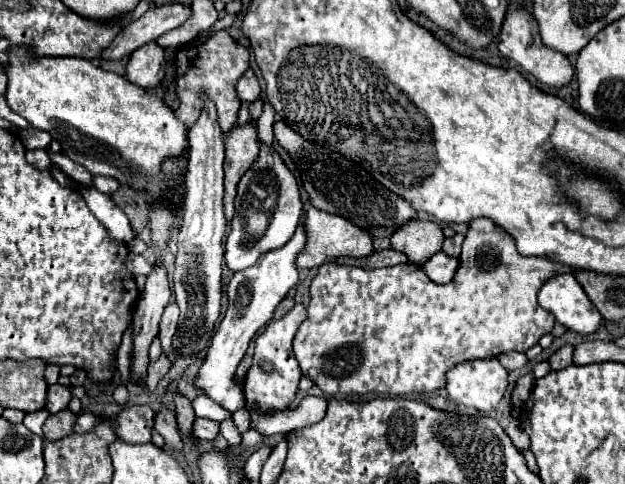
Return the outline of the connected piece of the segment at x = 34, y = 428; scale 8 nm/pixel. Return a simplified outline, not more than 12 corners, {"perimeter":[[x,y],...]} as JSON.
{"perimeter":[[47,409],[25,414],[23,424],[44,437],[42,426],[50,416]]}

